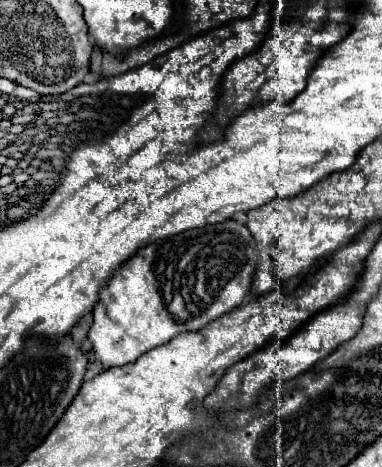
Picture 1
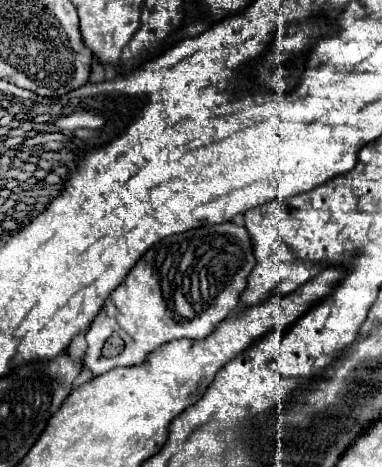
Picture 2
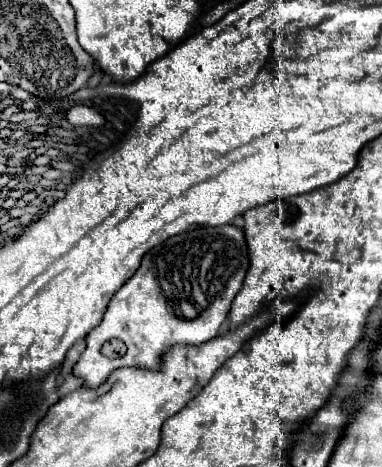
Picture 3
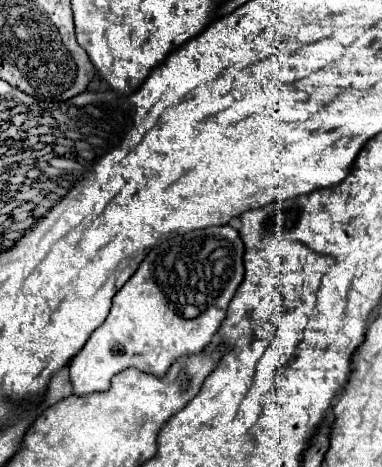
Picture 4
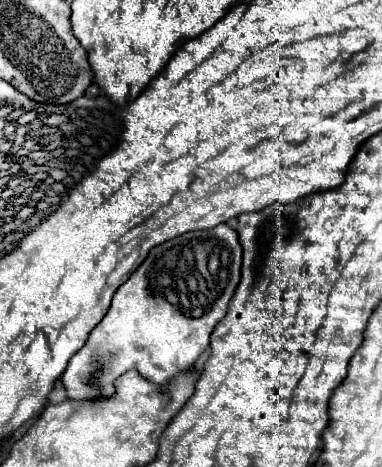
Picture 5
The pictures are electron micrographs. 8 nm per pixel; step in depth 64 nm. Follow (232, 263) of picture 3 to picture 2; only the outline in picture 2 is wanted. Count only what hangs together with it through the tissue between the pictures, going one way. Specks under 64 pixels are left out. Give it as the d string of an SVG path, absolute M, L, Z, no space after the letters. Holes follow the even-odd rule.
M232 222L202 226L172 238L164 238L138 260L136 268L128 272L126 280L104 302L104 308L86 332L88 350L82 366L88 368L96 378L118 366L144 364L148 354L170 340L208 338L238 306L238 296L246 288L246 278L252 268L254 254L250 236L246 228ZM196 274L198 280L208 282L210 302L200 290L200 302L196 304ZM112 334L118 334L126 346L120 356L104 358L100 350L104 340Z

